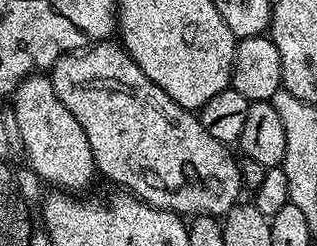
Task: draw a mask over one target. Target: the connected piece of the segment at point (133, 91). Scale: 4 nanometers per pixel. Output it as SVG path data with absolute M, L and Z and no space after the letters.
M94 42L79 51L64 54L54 63L53 68L49 69L48 75L56 90L56 98L60 98L60 102L64 102L64 106L68 106L72 118L76 118L76 122L80 122L81 128L84 129L84 135L88 138L88 146L92 146L95 169L101 175L103 172L112 183L119 184L122 187L119 189L125 190L129 195L137 196L138 199L152 205L153 208L177 212L183 218L193 218L199 215L222 218L235 204L239 203L241 196L238 195L244 192L242 169L236 158L234 161L234 156L230 153L233 151L227 145L216 142L216 138L212 138L212 134L208 134L208 130L204 130L204 126L191 109L181 108L176 102L172 102L172 98L168 98L168 94L164 94L164 90L160 90L160 86L156 86L156 82L152 82L152 78L148 78L148 74L144 74L144 70L140 70L140 66L136 66L136 62L132 62L132 58L126 53L126 49L122 47L121 43Z

